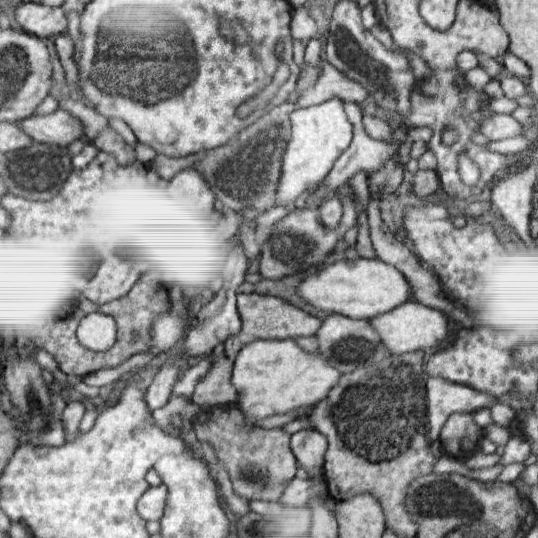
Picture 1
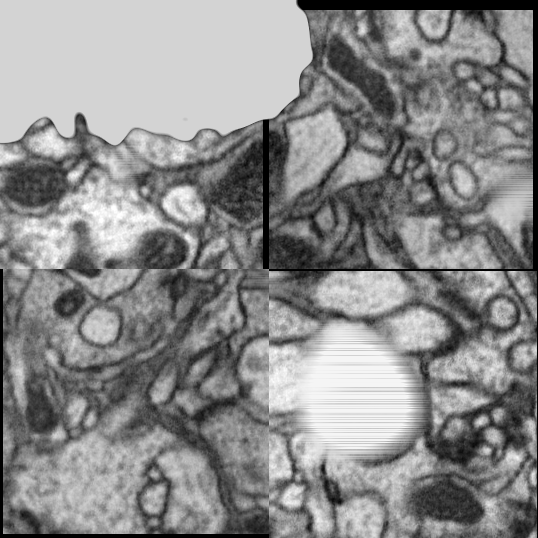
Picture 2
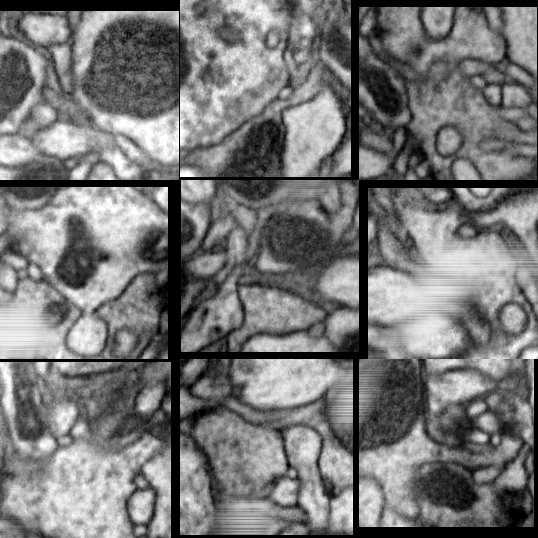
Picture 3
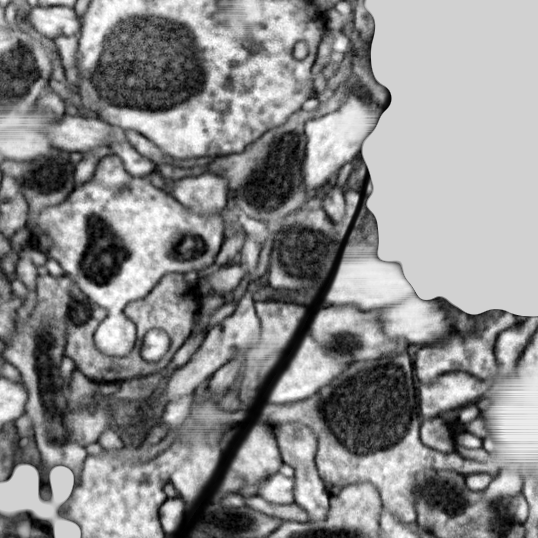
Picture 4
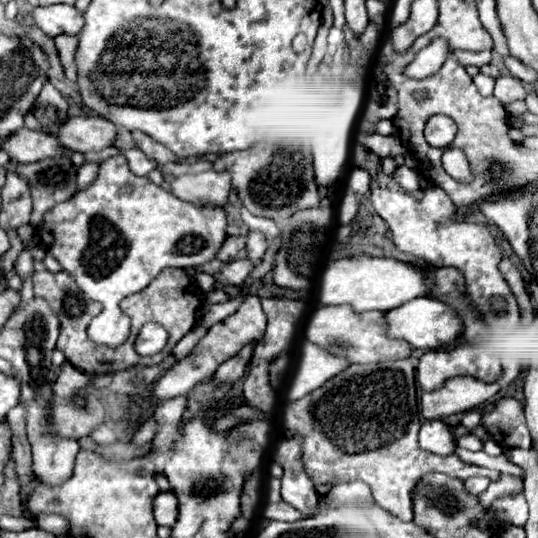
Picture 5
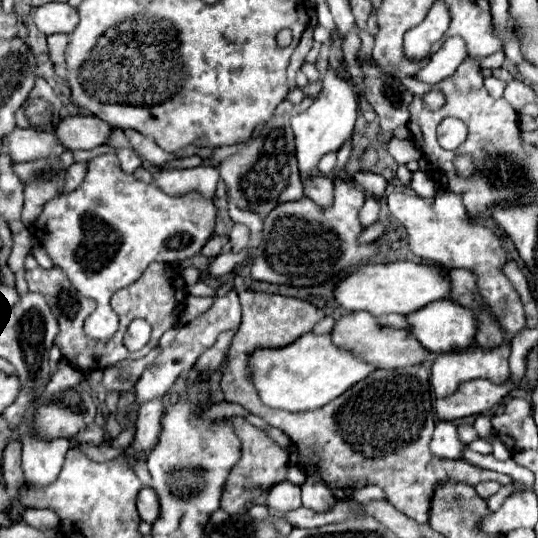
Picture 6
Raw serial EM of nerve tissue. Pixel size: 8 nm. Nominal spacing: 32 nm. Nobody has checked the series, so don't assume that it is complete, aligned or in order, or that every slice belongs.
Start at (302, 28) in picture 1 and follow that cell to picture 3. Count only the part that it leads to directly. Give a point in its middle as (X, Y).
(305, 28)

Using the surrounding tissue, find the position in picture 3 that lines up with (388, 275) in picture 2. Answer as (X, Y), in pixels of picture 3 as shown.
(398, 281)

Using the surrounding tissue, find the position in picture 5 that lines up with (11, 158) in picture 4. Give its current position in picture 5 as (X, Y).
(14, 157)

